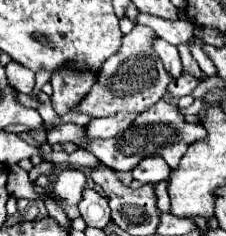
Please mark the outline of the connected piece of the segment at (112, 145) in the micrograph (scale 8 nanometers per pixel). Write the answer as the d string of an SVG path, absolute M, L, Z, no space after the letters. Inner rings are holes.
M160 100L156 102L156 106L148 108L146 112L142 112L136 122L120 132L118 136L112 136L112 138L94 138L94 140L88 140L86 134L84 134L84 126L78 126L78 124L60 124L60 126L54 126L50 132L48 132L48 142L50 144L62 144L62 142L72 142L88 152L92 152L100 162L104 162L108 168L116 170L116 172L124 172L124 170L132 170L134 166L138 166L140 160L152 156L152 154L160 154L170 168L176 168L180 158L184 156L184 150L204 138L206 130L200 126L200 124L188 124L184 122L182 114L178 112L176 106Z

